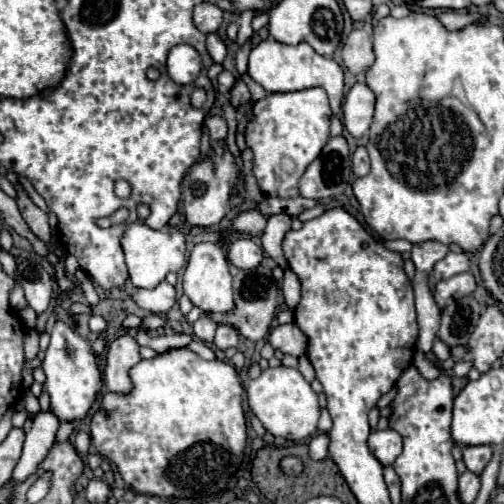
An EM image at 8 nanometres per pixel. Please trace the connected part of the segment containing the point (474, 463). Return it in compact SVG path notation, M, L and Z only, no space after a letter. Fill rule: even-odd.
M488 444L462 446L462 458L466 462L466 468L472 470L474 474L480 474L484 470L490 456L492 456L492 446L488 446Z

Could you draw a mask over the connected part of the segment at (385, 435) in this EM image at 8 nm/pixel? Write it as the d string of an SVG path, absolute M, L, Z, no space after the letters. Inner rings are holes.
M374 430L368 438L368 446L370 452L384 464L392 464L394 458L398 458L398 454L402 452L402 436L396 430Z

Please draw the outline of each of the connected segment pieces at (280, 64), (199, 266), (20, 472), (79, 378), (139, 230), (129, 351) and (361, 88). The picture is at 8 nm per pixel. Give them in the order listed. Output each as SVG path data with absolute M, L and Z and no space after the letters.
M274 38L262 40L256 44L248 58L248 74L266 90L266 92L292 92L320 86L326 90L332 106L332 115L341 115L342 88L344 88L344 72L332 58L318 54L310 44L300 42L298 46L286 46L276 42Z
M202 242L202 244L194 246L194 250L190 252L190 258L188 258L184 276L182 276L182 286L184 286L184 294L192 300L192 304L204 312L230 312L234 308L232 276L230 276L228 264L226 264L226 256L212 242Z
M50 410L36 414L32 428L26 432L24 452L12 472L12 478L10 478L12 484L20 484L26 478L30 478L32 474L36 474L40 462L46 458L46 454L50 452L50 448L56 442L58 426L60 426L60 422L58 422L58 418L54 418L54 414L50 414Z
M56 320L52 334L50 334L50 344L46 350L46 358L42 364L46 372L46 388L50 392L50 410L60 418L60 420L80 420L86 416L90 410L92 402L96 400L96 394L102 386L100 370L96 366L96 356L90 350L90 344L80 338L66 322Z
M142 220L132 222L128 226L128 230L122 236L122 250L126 256L126 266L128 266L128 274L130 280L136 288L154 288L158 286L168 272L178 272L186 258L184 258L184 234L180 232L168 232L168 230L154 230L150 226L146 226Z
M122 334L110 342L104 368L104 382L110 392L128 392L132 388L128 370L140 362L138 350L140 346L130 334Z
M356 82L344 100L344 126L354 136L360 138L368 132L374 114L374 92L364 84Z

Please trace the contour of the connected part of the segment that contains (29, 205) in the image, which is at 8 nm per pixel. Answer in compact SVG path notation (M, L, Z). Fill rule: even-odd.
M16 184L16 192L18 192L16 204L18 204L20 212L22 212L22 218L26 220L26 224L32 228L32 232L34 232L40 240L44 240L46 244L50 244L51 228L50 224L48 224L48 214L46 214L44 210L40 210L40 208L30 200L28 192L26 192L20 184Z

